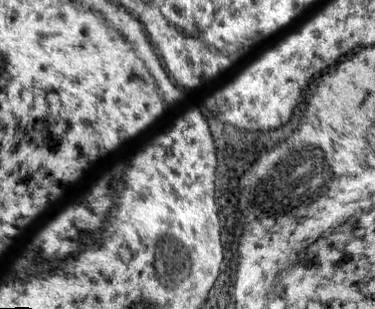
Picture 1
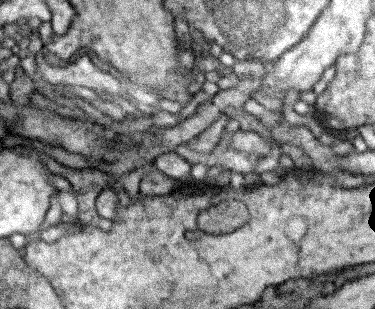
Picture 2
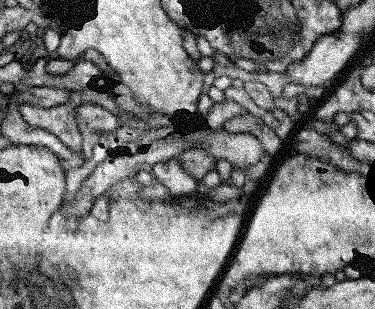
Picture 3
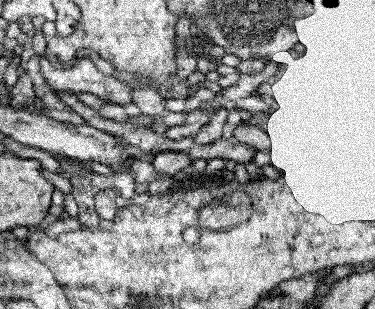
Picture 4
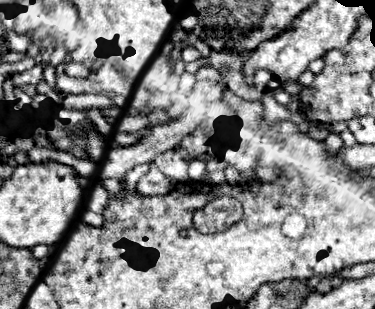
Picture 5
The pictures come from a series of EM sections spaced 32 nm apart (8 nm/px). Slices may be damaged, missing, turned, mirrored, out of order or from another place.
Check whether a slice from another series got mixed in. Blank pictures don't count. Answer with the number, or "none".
1

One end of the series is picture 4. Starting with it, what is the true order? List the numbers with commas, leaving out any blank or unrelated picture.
4, 2, 5, 3

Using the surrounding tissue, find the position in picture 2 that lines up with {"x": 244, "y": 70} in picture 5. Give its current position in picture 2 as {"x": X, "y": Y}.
{"x": 266, "y": 81}

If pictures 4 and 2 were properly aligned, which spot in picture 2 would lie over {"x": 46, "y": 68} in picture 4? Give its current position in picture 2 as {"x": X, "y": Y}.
{"x": 44, "y": 65}

